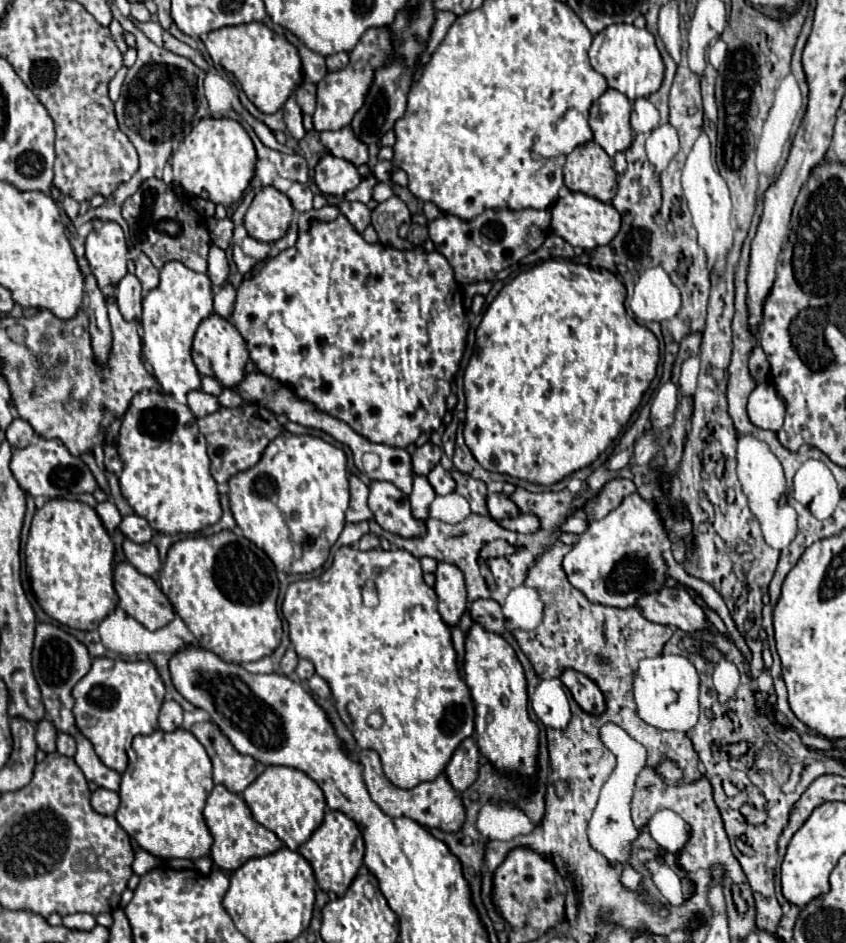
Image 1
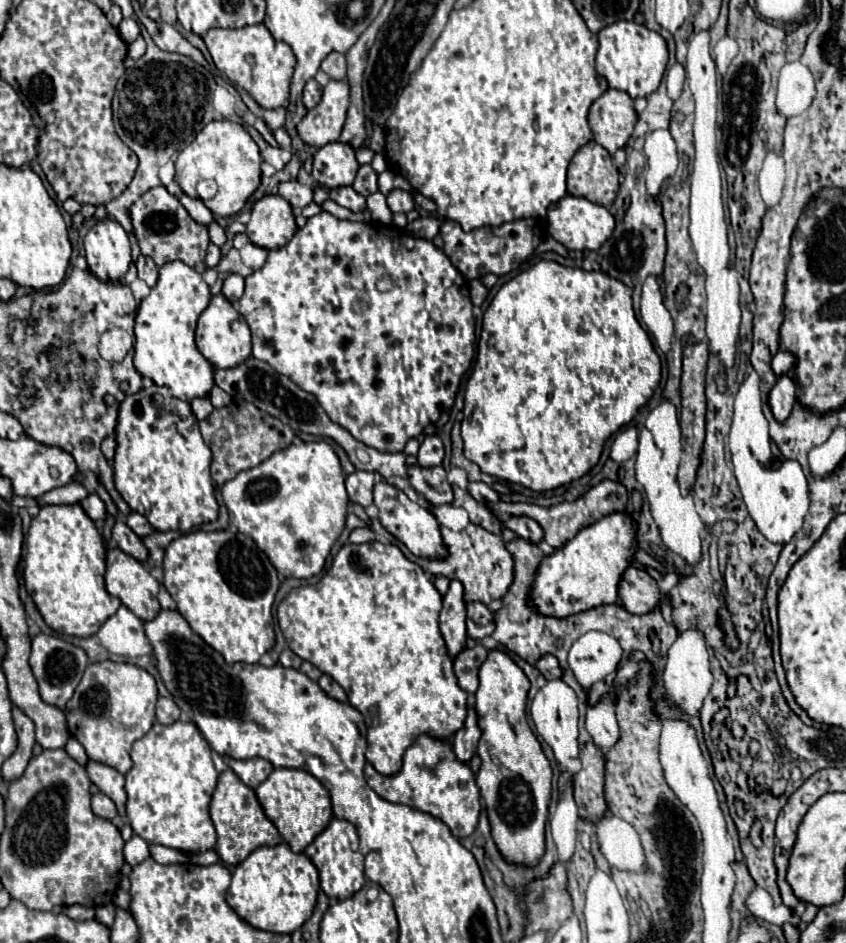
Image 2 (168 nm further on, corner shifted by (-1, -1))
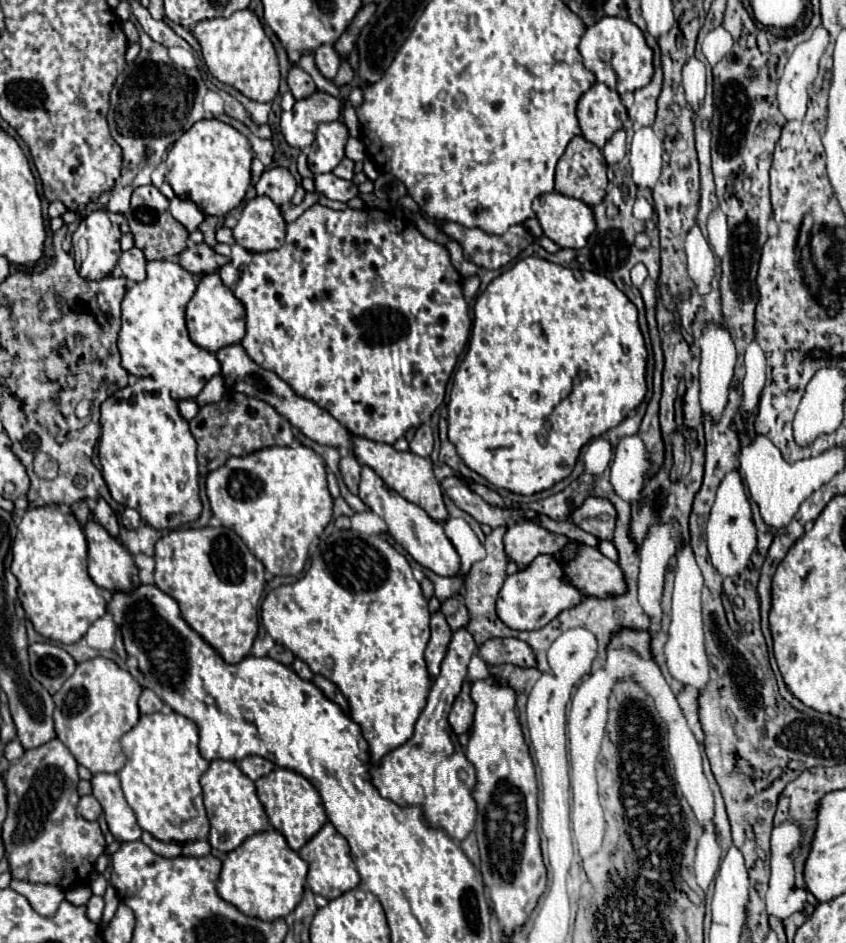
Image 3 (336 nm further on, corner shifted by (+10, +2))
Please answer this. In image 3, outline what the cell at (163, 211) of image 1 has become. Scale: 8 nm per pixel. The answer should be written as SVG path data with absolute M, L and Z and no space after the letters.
M145 185L137 187L131 197L131 209L125 215L129 229L135 239L135 247L143 251L147 261L163 261L167 257L175 257L181 251L187 249L189 243L189 231L171 215L169 211L169 199L155 187L155 185Z

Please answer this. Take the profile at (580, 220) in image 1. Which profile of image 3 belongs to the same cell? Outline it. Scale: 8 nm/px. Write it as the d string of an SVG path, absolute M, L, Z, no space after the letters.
M557 191L541 197L537 219L549 237L560 248L581 249L595 231L593 209L579 199L561 195Z

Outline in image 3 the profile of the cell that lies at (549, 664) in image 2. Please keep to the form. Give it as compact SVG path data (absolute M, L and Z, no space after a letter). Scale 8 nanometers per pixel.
M489 639L483 647L479 647L479 653L483 655L487 665L513 663L523 669L537 665L533 649L519 639Z

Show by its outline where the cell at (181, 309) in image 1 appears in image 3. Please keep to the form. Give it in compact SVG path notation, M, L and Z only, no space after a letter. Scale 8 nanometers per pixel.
M149 261L147 277L135 283L121 303L119 353L121 365L135 377L151 377L167 387L173 399L195 399L205 383L221 371L215 357L191 343L185 327L185 307L193 297L197 283L189 271L171 261Z

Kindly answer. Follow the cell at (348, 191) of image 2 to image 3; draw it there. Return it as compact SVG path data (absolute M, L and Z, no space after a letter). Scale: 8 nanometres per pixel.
M325 173L325 175L315 177L315 191L325 195L331 201L347 203L357 195L357 185L353 181L339 179L333 173Z

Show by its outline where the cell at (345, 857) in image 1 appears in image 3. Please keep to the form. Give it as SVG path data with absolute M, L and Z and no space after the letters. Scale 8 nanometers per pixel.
M325 823L321 827L321 831L317 835L313 835L301 849L299 855L303 861L309 863L309 875L307 875L307 883L313 889L315 895L321 895L325 899L335 899L339 895L343 895L345 891L351 891L359 885L359 873L355 869L355 863L349 855L349 845L347 839L337 833L337 829L331 823Z

